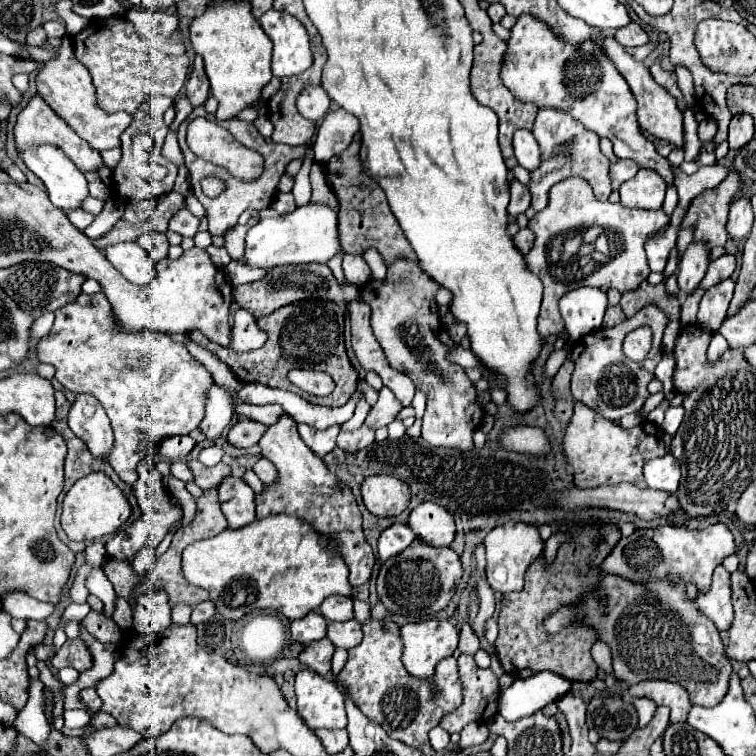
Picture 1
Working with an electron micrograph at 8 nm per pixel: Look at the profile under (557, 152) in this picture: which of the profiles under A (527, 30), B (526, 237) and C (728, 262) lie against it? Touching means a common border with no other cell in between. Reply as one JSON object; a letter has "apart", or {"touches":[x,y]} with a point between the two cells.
{"A":{"touches":[573,118]},"B":"apart","C":"apart"}

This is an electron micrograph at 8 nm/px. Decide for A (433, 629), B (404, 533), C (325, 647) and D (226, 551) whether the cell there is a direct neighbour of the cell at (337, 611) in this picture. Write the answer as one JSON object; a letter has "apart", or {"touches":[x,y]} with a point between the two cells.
{"A":"apart","B":"apart","C":"apart","D":{"touches":[331,595]}}

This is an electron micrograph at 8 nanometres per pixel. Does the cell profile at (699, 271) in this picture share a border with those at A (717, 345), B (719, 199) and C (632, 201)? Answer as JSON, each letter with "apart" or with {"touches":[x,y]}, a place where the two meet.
{"A":"apart","B":{"touches":[703,242]},"C":"apart"}

